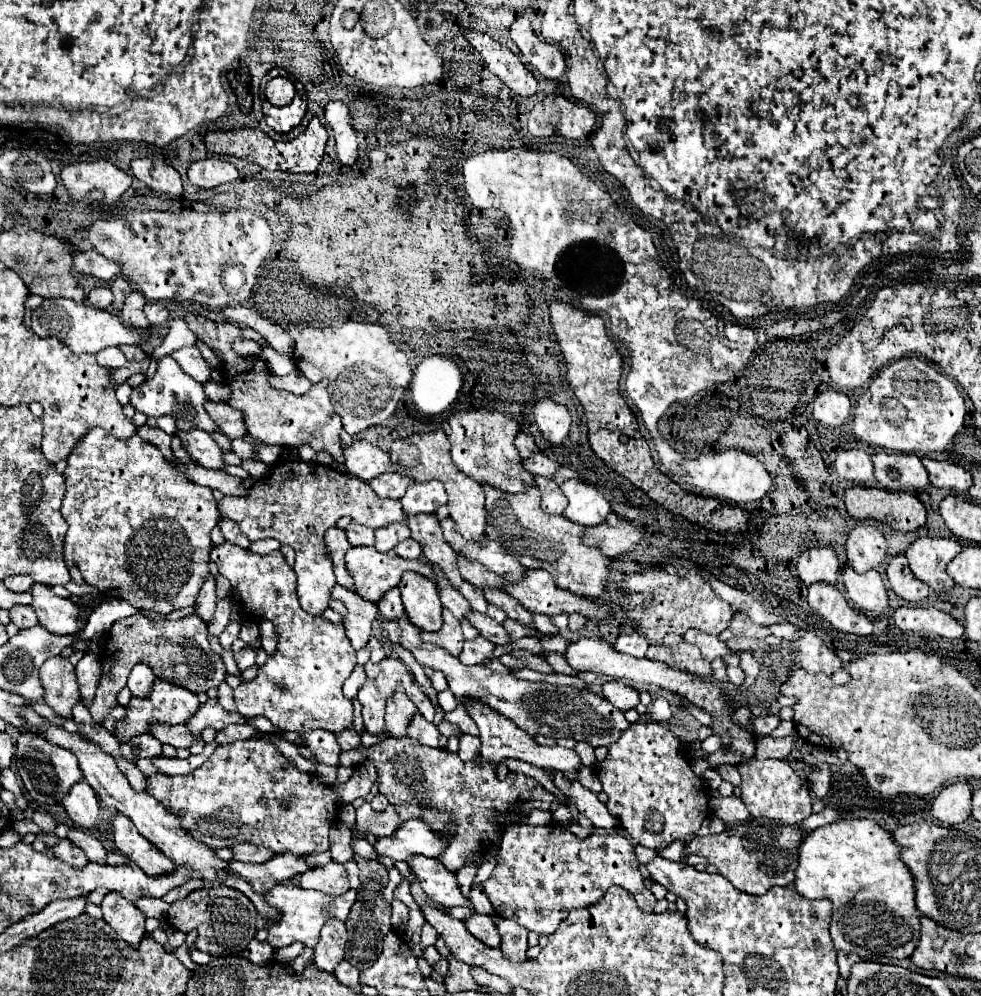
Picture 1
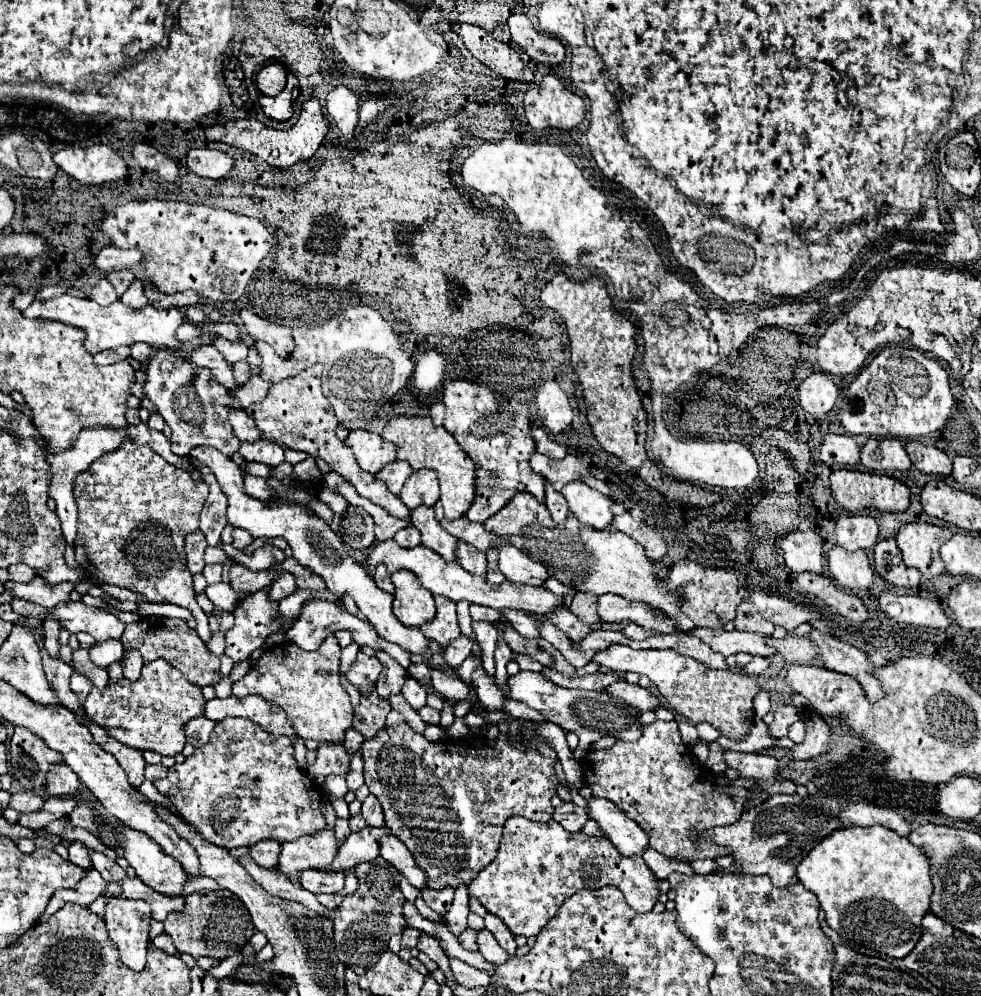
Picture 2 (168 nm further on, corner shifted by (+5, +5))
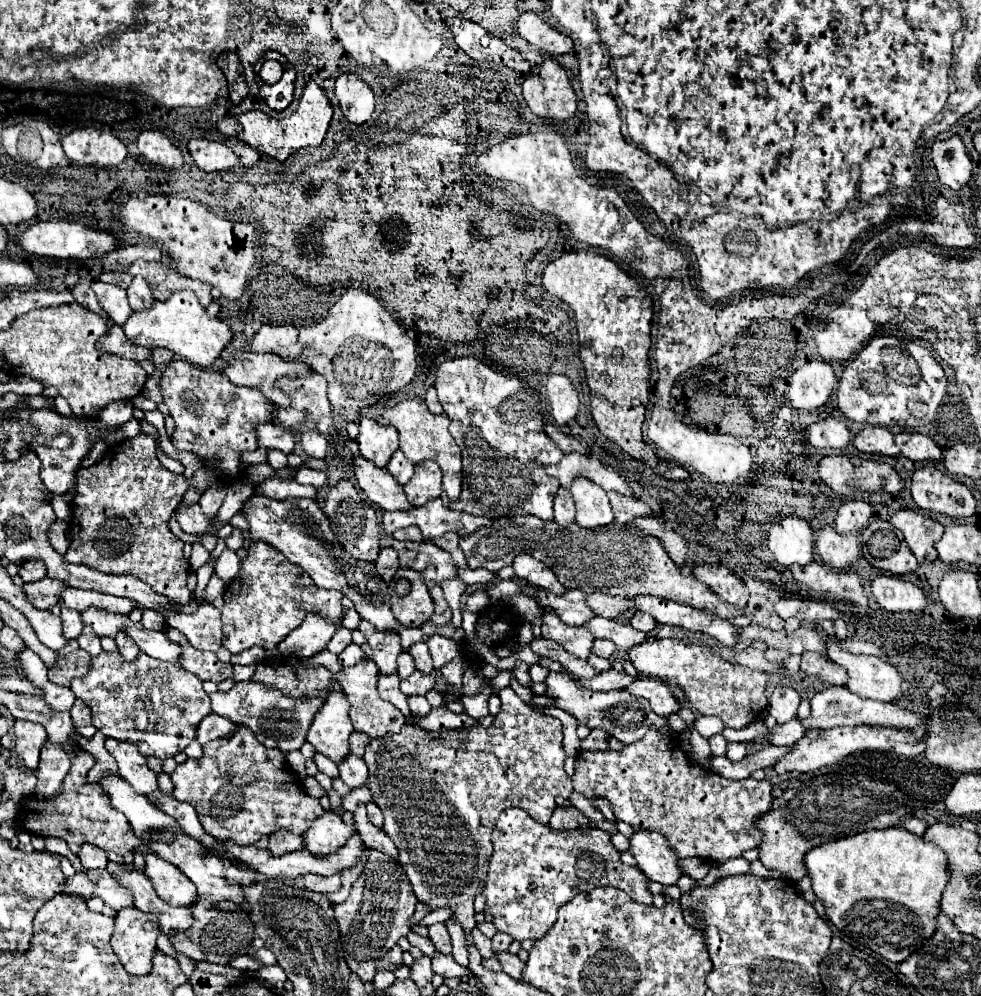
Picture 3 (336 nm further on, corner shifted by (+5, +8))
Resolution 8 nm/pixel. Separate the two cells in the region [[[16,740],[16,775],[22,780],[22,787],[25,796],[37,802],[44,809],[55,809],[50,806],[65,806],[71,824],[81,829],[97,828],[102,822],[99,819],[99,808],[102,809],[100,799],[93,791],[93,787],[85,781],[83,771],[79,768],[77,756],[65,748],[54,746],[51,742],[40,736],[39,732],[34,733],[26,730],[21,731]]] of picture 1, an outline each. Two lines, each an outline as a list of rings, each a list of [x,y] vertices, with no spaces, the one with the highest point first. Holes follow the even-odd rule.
[[[26,730],[21,731],[16,740],[16,775],[22,780],[22,787],[25,796],[37,802],[44,809],[55,809],[50,806],[61,806],[65,796],[68,796],[70,789],[77,781],[84,779],[83,771],[79,768],[77,756],[65,748],[54,746],[51,742],[40,736],[39,732],[34,733]]]
[[[85,779],[77,781],[70,789],[61,803],[61,808],[64,806],[71,818],[69,822],[81,829],[97,828],[102,822],[102,818],[99,819],[99,808],[102,809],[100,799]]]

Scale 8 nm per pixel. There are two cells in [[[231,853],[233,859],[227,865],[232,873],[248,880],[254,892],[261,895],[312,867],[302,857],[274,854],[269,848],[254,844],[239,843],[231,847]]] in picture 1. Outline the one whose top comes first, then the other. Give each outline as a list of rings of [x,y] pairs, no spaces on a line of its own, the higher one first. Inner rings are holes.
[[[239,843],[231,847],[233,859],[243,863],[261,864],[267,862],[274,856],[274,852],[264,846],[255,846],[254,844]]]
[[[290,853],[274,854],[267,862],[261,864],[231,859],[227,861],[227,865],[232,873],[248,880],[254,892],[261,895],[273,886],[286,883],[290,878],[303,874],[312,867],[302,857]]]

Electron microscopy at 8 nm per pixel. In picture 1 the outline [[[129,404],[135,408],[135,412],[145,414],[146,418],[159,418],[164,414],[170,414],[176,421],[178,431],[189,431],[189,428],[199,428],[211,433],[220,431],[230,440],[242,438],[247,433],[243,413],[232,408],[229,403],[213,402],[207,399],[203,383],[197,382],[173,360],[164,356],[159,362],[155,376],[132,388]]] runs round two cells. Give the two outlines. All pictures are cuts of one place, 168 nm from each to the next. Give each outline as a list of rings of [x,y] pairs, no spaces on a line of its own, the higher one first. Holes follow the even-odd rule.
[[[164,356],[159,362],[155,376],[132,388],[129,404],[135,408],[135,412],[145,414],[146,418],[159,418],[164,414],[170,414],[176,421],[178,431],[189,431],[189,428],[199,428],[204,432],[211,433],[220,431],[215,422],[211,420],[206,411],[207,396],[203,383],[197,382],[173,360],[172,357]]]
[[[206,400],[206,411],[216,426],[230,440],[242,438],[247,433],[243,413],[229,403]]]

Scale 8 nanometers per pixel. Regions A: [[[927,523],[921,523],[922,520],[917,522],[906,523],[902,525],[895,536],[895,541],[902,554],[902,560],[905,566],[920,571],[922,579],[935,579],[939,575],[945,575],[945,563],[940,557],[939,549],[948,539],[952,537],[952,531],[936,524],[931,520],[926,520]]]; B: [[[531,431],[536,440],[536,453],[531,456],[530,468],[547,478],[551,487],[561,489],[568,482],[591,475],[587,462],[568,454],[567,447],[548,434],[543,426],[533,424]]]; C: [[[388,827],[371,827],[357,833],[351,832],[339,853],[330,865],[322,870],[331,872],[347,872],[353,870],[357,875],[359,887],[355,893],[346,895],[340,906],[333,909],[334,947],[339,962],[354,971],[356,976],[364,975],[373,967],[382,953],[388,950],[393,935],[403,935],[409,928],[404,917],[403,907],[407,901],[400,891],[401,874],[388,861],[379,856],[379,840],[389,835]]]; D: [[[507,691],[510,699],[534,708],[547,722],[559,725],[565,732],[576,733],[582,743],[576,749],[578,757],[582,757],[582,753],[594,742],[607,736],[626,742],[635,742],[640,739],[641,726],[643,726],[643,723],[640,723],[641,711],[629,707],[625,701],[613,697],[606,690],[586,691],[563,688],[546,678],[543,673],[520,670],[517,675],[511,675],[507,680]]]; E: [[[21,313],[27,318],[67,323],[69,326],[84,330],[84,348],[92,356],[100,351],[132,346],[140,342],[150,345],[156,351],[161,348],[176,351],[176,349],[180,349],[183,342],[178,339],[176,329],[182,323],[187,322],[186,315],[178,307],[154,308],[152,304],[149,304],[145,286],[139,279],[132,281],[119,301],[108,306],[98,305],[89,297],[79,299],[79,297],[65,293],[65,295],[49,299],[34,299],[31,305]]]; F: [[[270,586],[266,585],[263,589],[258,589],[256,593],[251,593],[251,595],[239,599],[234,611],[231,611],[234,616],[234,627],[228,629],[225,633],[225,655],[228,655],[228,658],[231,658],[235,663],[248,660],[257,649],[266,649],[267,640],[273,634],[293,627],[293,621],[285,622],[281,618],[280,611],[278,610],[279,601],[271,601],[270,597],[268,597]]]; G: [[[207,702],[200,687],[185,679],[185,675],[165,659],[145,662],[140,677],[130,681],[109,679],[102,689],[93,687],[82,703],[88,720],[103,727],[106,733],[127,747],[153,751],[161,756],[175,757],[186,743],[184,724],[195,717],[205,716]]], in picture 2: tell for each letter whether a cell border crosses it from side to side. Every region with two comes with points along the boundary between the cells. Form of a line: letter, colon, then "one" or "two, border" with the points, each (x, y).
A: one
B: two, border (536, 453), (541, 453), (555, 459), (560, 459), (567, 455)
C: two, border (379, 857), (373, 858), (368, 862), (361, 862), (353, 870)
D: one
E: two, border (119, 299), (126, 305), (136, 308), (142, 308), (148, 304)
F: one
G: one

